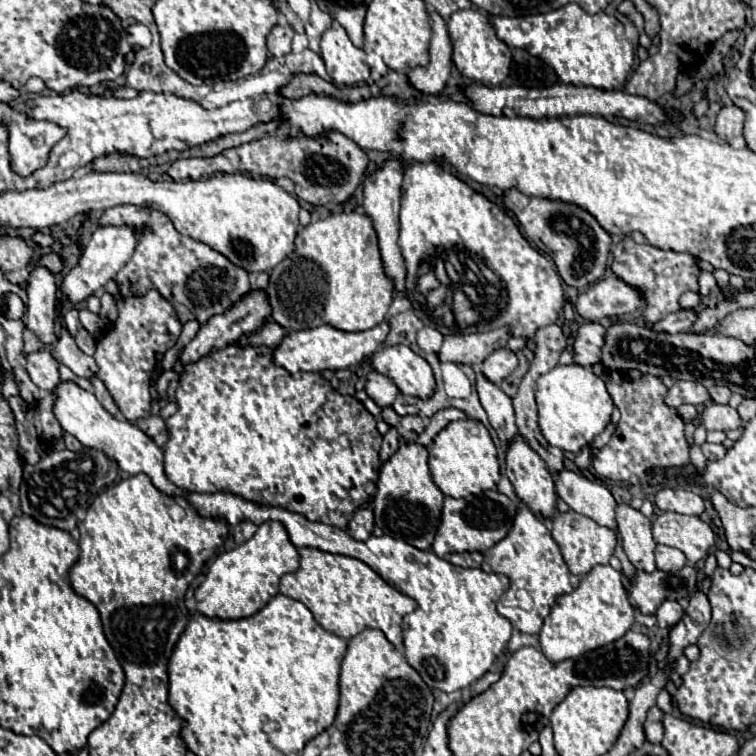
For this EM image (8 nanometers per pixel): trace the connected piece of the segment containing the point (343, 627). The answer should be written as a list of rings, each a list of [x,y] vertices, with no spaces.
[[[298,548],[298,554],[300,568],[280,578],[280,594],[300,600],[324,630],[340,638],[348,640],[366,628],[378,628],[400,652],[404,652],[402,618],[418,608],[416,600],[388,586],[370,566],[356,558],[316,548]]]

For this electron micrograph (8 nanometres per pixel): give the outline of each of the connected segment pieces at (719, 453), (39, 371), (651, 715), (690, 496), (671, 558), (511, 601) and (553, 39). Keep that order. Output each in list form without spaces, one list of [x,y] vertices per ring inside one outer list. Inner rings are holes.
[[[704,442],[700,448],[702,448],[706,460],[718,460],[718,458],[722,458],[726,454],[726,448],[722,444],[708,444],[708,442]]]
[[[38,350],[34,354],[28,354],[28,374],[32,382],[46,392],[52,392],[60,384],[60,374],[58,374],[58,362],[52,358],[48,350]]]
[[[652,706],[652,708],[648,710],[646,722],[644,722],[644,732],[646,732],[646,738],[648,738],[650,742],[660,742],[660,740],[662,740],[662,736],[664,736],[662,718],[664,718],[664,712],[662,712],[658,706]]]
[[[662,488],[656,494],[654,504],[660,510],[674,510],[678,514],[694,514],[700,516],[704,512],[704,500],[692,490],[684,488]]]
[[[656,546],[656,566],[664,572],[680,570],[686,564],[686,556],[678,548],[670,546]]]
[[[526,506],[518,508],[510,532],[506,534],[506,538],[484,552],[484,560],[490,562],[494,572],[506,574],[510,578],[510,590],[504,592],[504,596],[498,600],[498,612],[506,616],[514,628],[526,634],[538,634],[554,602],[562,594],[570,594],[572,590],[576,590],[580,582],[580,578],[574,576],[562,560],[558,544],[554,542],[546,524],[538,520]],[[522,592],[526,592],[528,598],[520,598]]]
[[[566,4],[564,8],[546,12],[546,14],[536,14],[532,16],[532,30],[524,32],[520,28],[520,18],[508,18],[508,16],[490,16],[494,30],[502,42],[506,42],[510,48],[522,48],[528,50],[532,56],[544,60],[564,84],[574,84],[574,86],[592,86],[592,88],[602,88],[602,90],[620,90],[628,74],[632,72],[635,64],[635,47],[624,34],[624,26],[620,20],[614,16],[608,16],[604,12],[600,14],[586,14],[578,4]]]

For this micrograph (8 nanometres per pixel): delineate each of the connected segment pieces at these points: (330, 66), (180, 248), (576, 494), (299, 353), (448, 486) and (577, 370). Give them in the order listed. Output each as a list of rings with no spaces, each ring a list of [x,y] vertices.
[[[332,26],[324,32],[320,42],[320,56],[334,84],[354,86],[368,80],[370,66],[366,64],[366,52],[356,48],[342,26]]]
[[[114,206],[102,212],[100,226],[132,226],[140,230],[138,246],[130,258],[130,262],[116,274],[114,282],[118,284],[118,294],[128,298],[130,294],[146,294],[156,288],[164,298],[168,292],[172,296],[172,306],[182,324],[188,320],[198,320],[206,324],[214,314],[224,314],[252,292],[252,282],[246,270],[234,266],[226,256],[214,252],[210,246],[180,234],[170,218],[148,206]]]
[[[566,468],[560,470],[558,474],[554,474],[554,484],[556,484],[558,496],[574,512],[584,514],[612,530],[616,528],[616,520],[614,520],[616,500],[602,484],[592,482],[586,476],[566,470]]]
[[[382,322],[370,330],[364,332],[342,332],[328,324],[322,324],[312,330],[300,330],[300,332],[288,332],[284,340],[274,348],[272,360],[276,366],[286,368],[288,372],[322,372],[322,370],[342,370],[348,366],[354,366],[362,360],[368,360],[384,342],[388,334],[388,324]]]
[[[464,418],[450,422],[444,430],[440,430],[430,448],[430,474],[444,496],[466,498],[470,494],[494,490],[500,482],[500,466],[496,458],[496,446],[484,424]]]
[[[558,364],[554,366],[554,370],[542,374],[536,386],[536,404],[538,424],[546,442],[574,454],[578,454],[606,428],[614,410],[614,402],[606,392],[604,380],[598,378],[592,368],[584,368],[578,364]]]

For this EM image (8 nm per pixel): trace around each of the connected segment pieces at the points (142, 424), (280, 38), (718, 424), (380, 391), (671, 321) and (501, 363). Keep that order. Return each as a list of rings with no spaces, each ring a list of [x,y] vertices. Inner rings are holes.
[[[150,416],[150,418],[138,420],[138,422],[136,422],[136,426],[138,426],[138,428],[142,428],[150,438],[154,438],[158,432],[162,432],[162,430],[166,428],[164,418],[160,418],[160,416]]]
[[[278,24],[270,30],[268,34],[268,50],[272,56],[282,56],[288,54],[292,50],[292,38],[294,38],[294,30],[288,24]]]
[[[706,402],[702,414],[698,416],[700,424],[706,430],[732,430],[732,428],[742,428],[742,420],[738,416],[738,412],[730,406],[724,404],[716,404],[716,402]]]
[[[372,370],[372,372],[366,376],[366,394],[368,394],[378,406],[386,408],[386,406],[392,406],[396,394],[398,394],[398,386],[396,386],[390,378],[386,378],[386,376],[382,376],[382,374],[378,374],[378,372]]]
[[[678,310],[678,312],[668,314],[666,318],[658,320],[658,322],[652,324],[650,328],[652,328],[654,332],[680,334],[680,332],[686,332],[694,320],[696,320],[696,312],[694,312],[694,310]]]
[[[500,348],[482,362],[482,374],[486,380],[500,384],[516,366],[518,366],[518,360],[516,360],[514,352]]]

